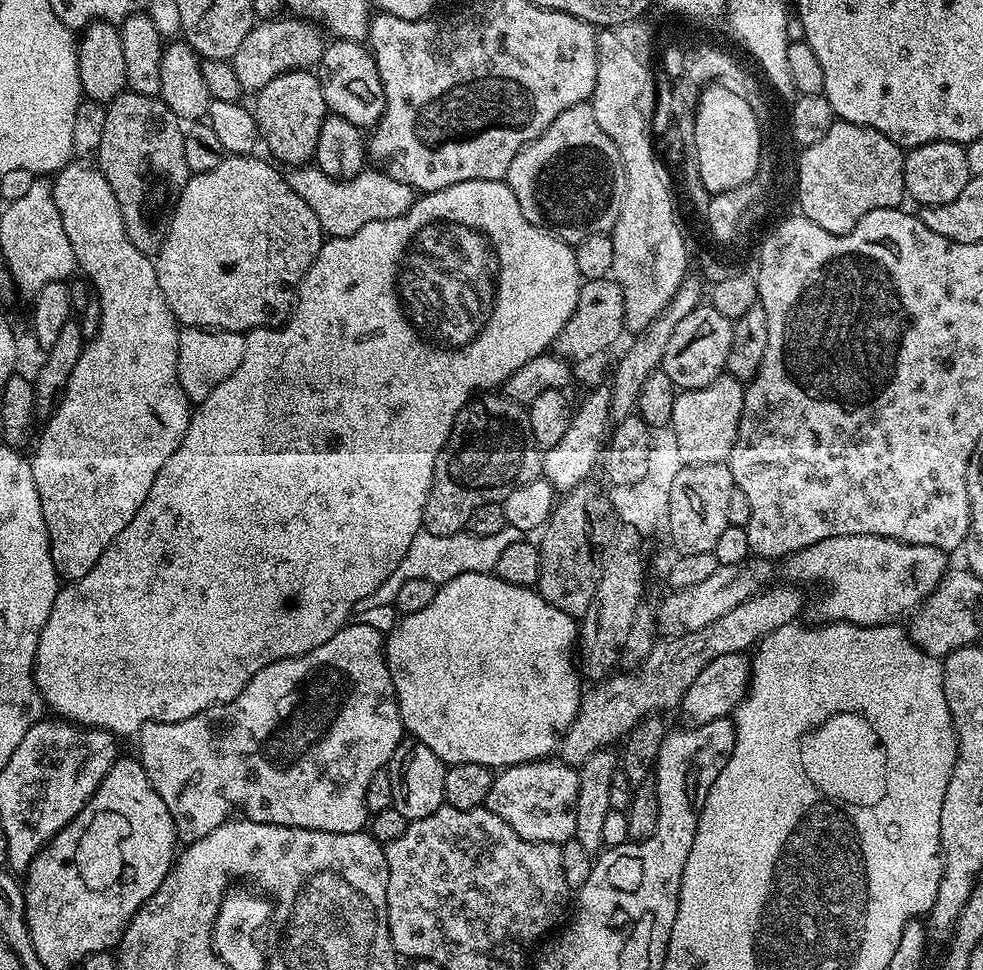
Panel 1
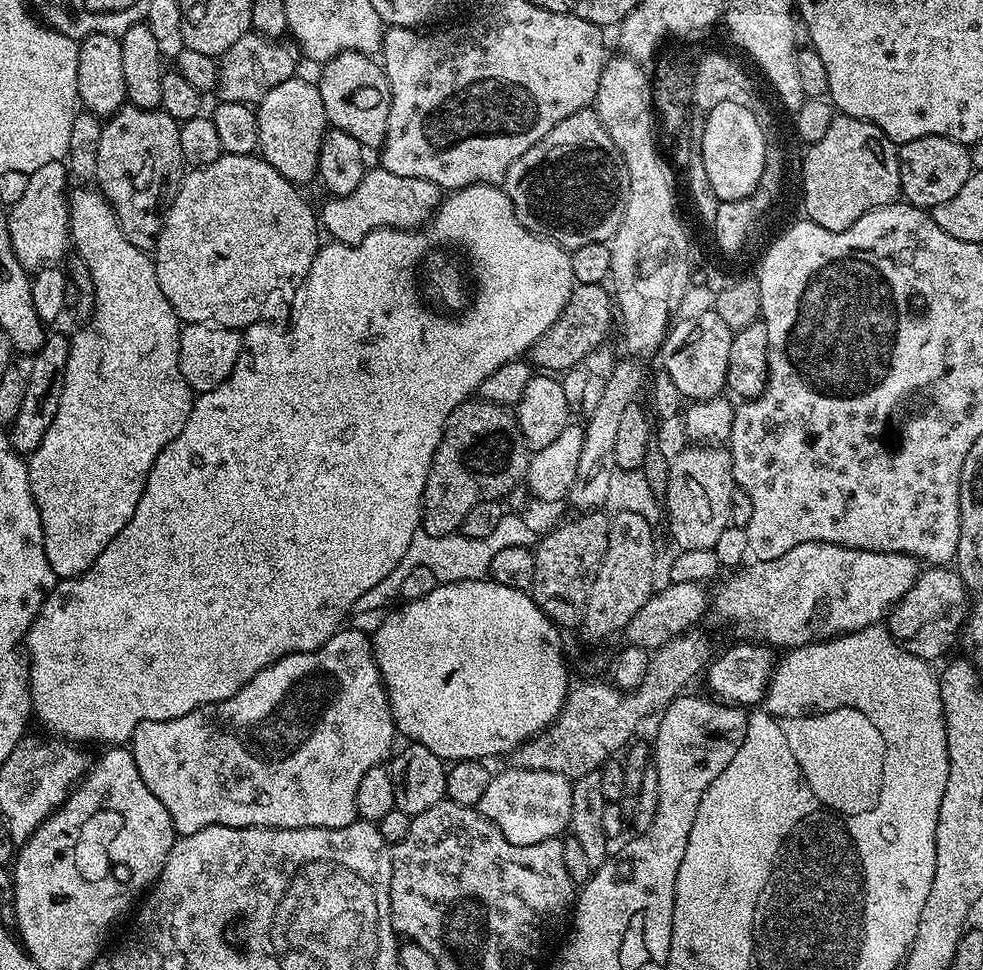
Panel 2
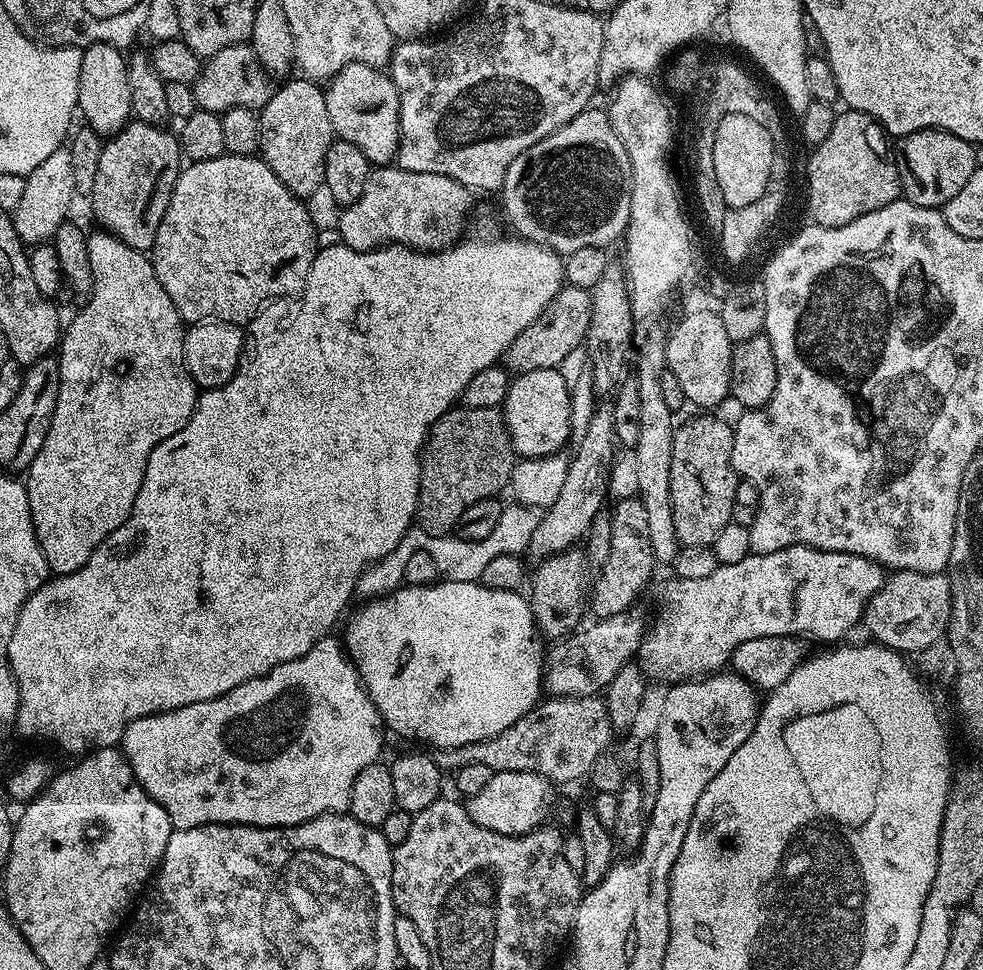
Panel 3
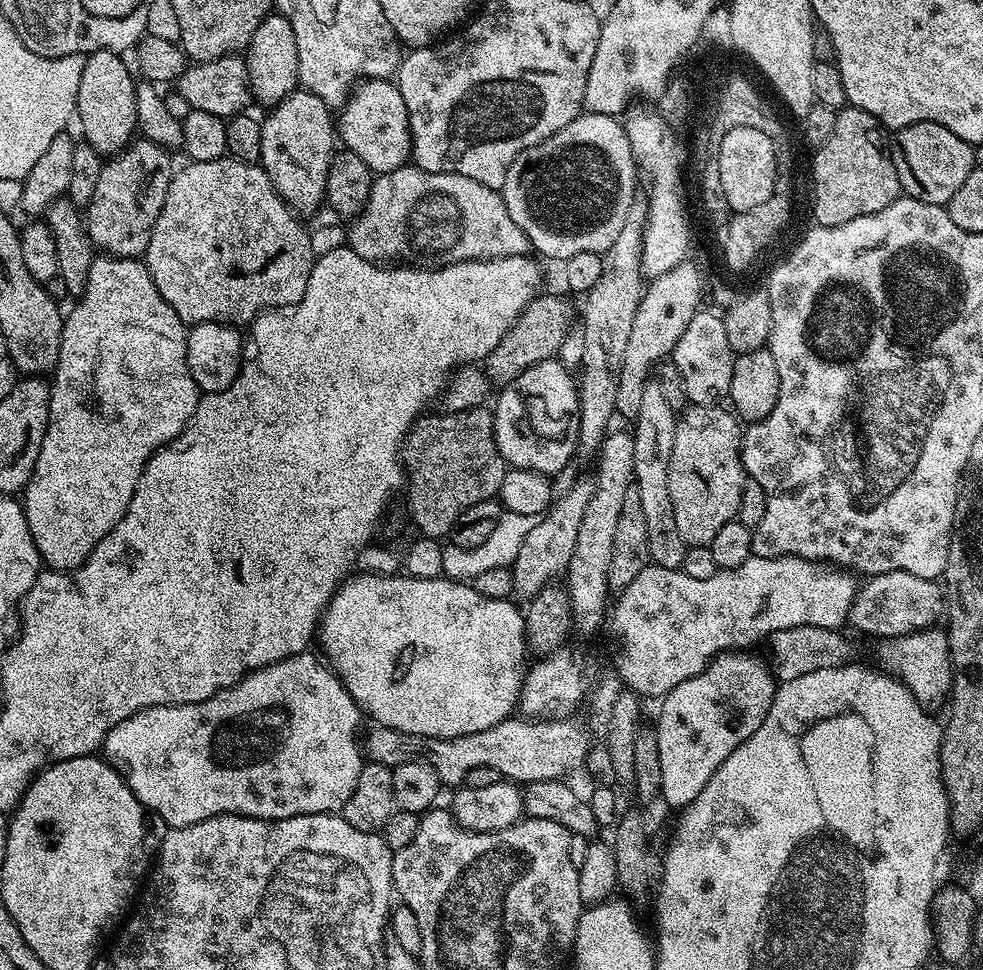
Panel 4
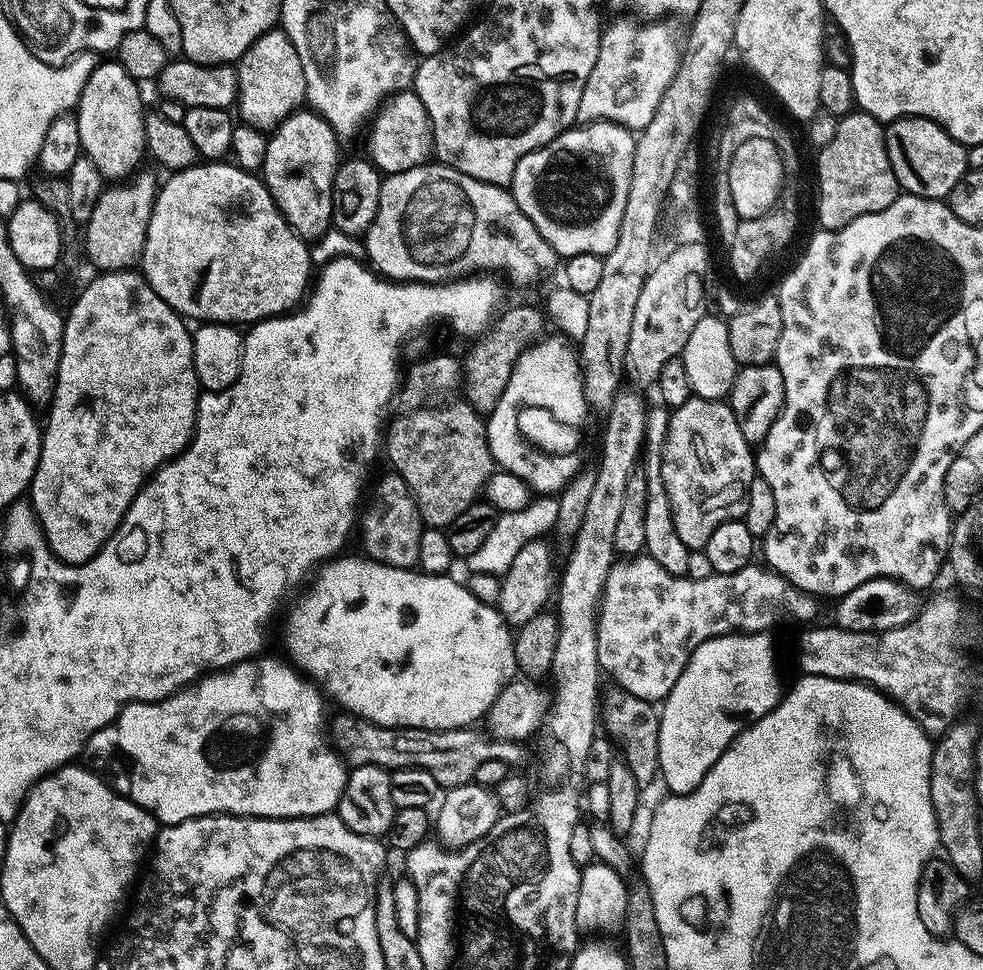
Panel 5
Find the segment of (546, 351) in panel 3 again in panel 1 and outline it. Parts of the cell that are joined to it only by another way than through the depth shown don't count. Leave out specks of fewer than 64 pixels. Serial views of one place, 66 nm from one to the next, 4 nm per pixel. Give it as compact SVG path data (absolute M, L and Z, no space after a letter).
M615 279L584 280L574 314L562 326L554 345L555 355L569 362L591 361L599 352L604 352L620 335L625 335L624 289Z

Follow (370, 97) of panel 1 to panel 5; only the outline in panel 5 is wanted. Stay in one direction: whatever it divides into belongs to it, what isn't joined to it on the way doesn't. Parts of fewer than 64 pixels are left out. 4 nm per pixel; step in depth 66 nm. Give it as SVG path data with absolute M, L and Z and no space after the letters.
M415 91L393 92L380 104L378 111L371 117L372 133L368 136L368 152L373 164L381 173L391 174L410 170L425 163L433 155L432 124L428 121L422 102Z

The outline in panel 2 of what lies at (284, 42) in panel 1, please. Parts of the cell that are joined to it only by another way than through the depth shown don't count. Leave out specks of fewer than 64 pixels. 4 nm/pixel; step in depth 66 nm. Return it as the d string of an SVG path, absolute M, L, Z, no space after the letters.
M250 31L246 34L242 34L242 38L238 38L238 42L234 42L234 46L230 46L230 50L226 50L223 56L219 57L218 60L218 94L220 100L225 100L226 102L238 102L239 104L247 104L249 106L255 106L260 103L261 98L269 92L274 86L278 86L282 82L293 79L297 75L296 67L299 66L300 60L302 61L302 53L295 43L287 42L288 44L280 44L284 42L277 42L275 39L269 38L267 36L262 36L258 32Z

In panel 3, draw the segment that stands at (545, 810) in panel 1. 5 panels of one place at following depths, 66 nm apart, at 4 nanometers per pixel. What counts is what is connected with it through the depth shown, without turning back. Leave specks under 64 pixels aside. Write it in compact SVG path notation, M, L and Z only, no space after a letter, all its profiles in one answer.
M497 772L478 794L467 797L468 816L478 826L503 836L524 836L541 827L552 812L557 789L551 780L533 772Z

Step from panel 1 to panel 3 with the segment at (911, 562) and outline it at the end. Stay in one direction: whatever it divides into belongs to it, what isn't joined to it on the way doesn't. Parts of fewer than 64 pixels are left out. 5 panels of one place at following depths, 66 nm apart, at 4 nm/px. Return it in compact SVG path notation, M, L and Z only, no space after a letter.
M795 544L789 548L774 550L770 554L762 554L761 556L749 554L746 558L742 558L742 562L720 565L719 568L714 570L714 574L710 574L710 578L686 578L685 580L669 578L664 584L664 606L661 608L660 613L657 614L656 621L654 621L653 624L651 621L644 641L640 644L638 653L639 666L649 681L672 680L668 682L688 682L693 678L703 677L705 674L719 673L721 669L731 661L734 650L738 650L738 646L742 646L742 642L750 642L750 638L799 636L801 638L811 638L813 641L815 641L814 639L832 640L828 642L838 642L834 640L840 639L840 641L843 641L845 639L843 636L846 635L855 624L859 625L861 621L863 621L864 611L870 602L870 598L874 598L874 594L878 594L878 590L883 586L885 579L885 569L875 564L873 560L867 560L858 554L846 554L845 552L831 552L830 550L807 548L804 544Z

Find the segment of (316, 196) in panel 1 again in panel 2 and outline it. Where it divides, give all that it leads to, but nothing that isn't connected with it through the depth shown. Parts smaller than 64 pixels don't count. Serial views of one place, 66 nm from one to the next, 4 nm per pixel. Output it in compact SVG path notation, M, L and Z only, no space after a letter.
M382 166L369 167L365 171L362 182L358 182L358 190L345 196L332 196L324 204L324 209L319 209L318 220L323 231L329 232L331 239L337 244L357 244L366 238L376 228L410 228L417 229L422 224L427 224L432 213L440 206L442 189L434 182L426 182L426 178L402 178L398 174L390 174Z

